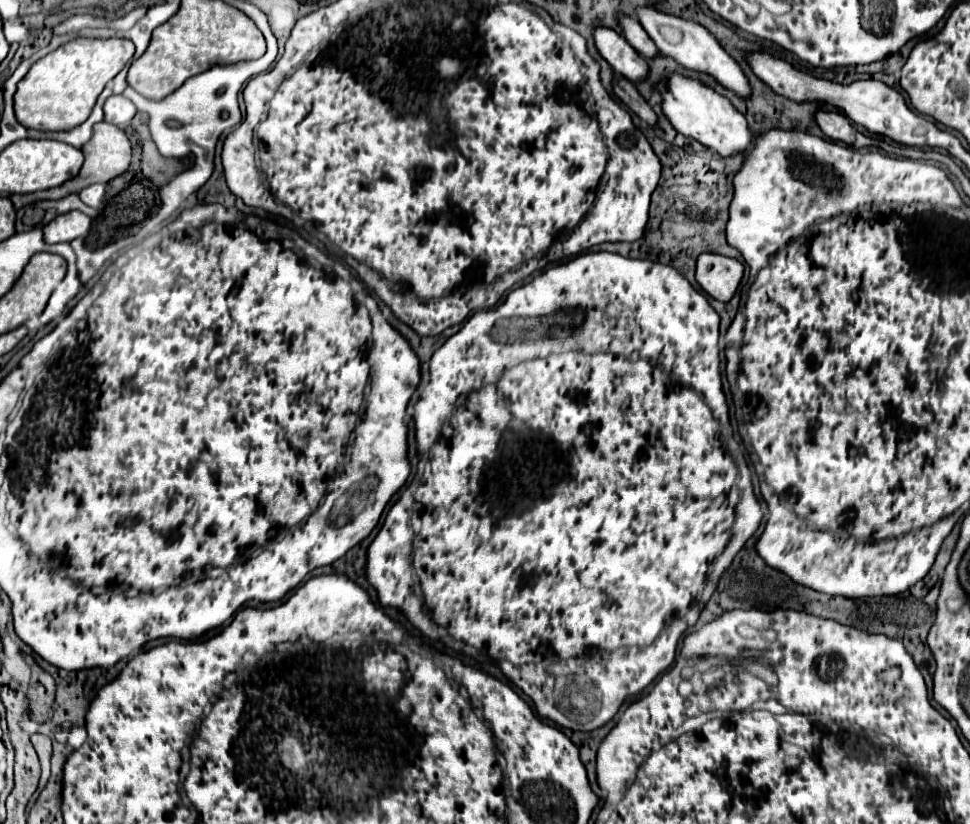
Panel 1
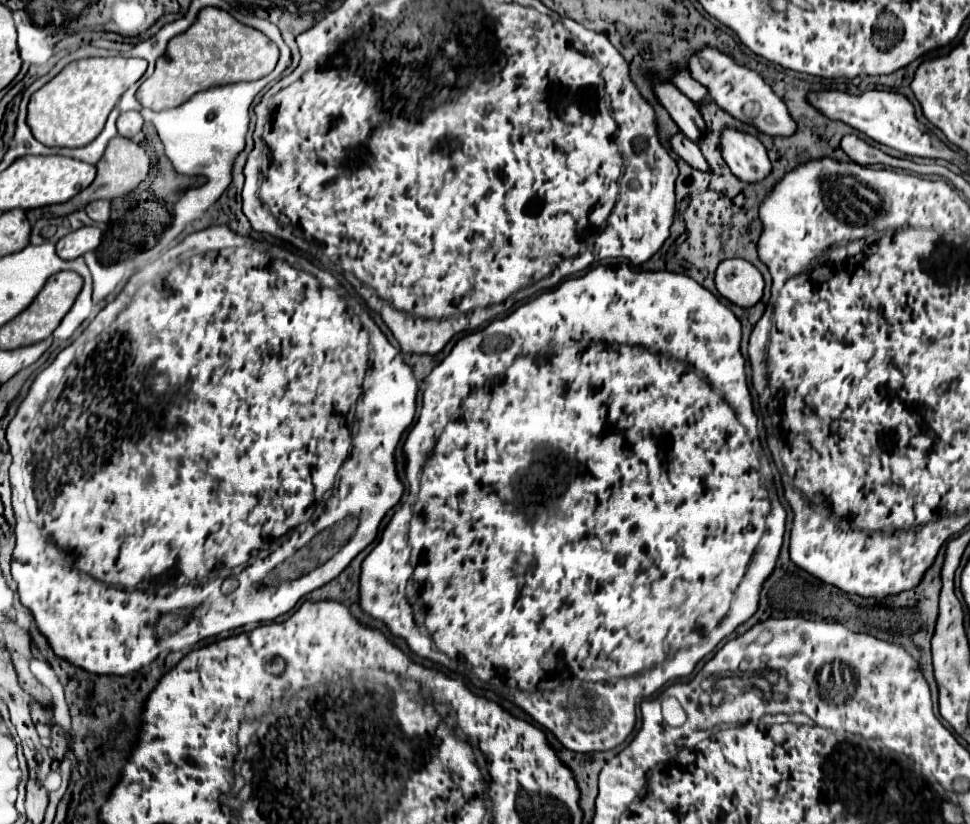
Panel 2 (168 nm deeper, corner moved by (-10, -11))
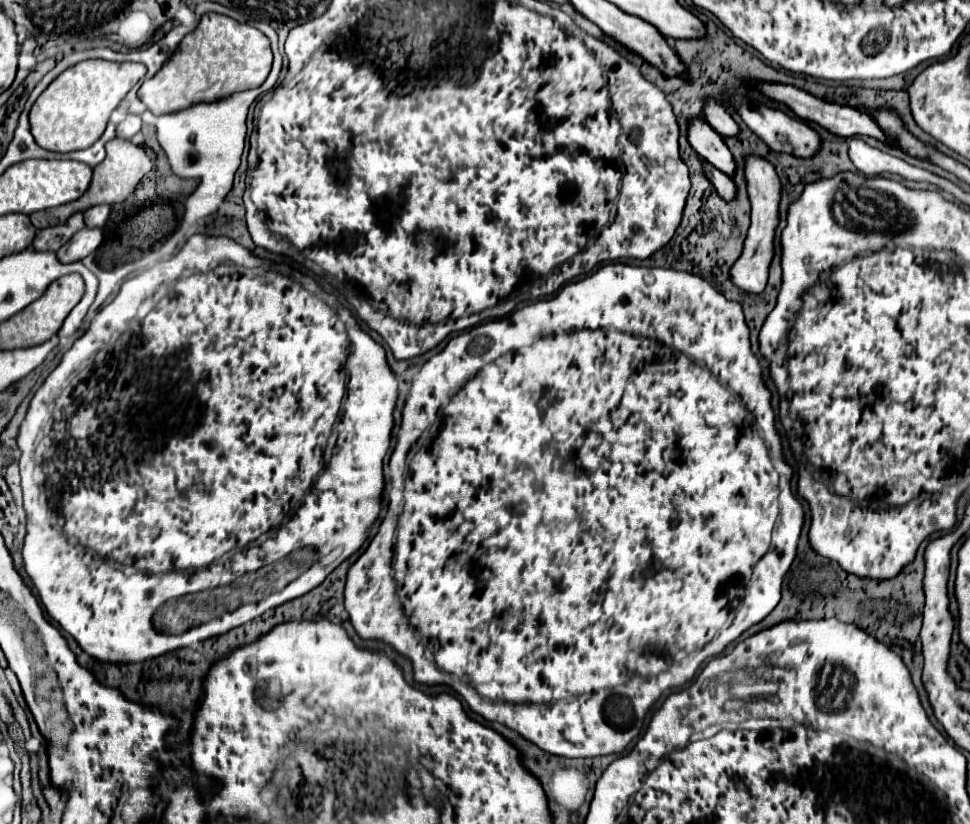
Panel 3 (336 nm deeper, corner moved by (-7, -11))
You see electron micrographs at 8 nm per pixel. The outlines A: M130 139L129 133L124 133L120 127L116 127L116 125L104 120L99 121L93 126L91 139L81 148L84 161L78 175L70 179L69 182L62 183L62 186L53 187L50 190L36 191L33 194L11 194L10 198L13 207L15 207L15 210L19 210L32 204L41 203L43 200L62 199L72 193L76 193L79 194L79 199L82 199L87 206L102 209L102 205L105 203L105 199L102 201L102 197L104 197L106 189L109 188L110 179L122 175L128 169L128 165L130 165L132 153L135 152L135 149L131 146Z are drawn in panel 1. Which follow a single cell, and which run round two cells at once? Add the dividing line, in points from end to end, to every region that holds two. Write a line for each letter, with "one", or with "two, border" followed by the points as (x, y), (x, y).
A: two, border (108, 185), (106, 183), (93, 182), (88, 184), (79, 194)

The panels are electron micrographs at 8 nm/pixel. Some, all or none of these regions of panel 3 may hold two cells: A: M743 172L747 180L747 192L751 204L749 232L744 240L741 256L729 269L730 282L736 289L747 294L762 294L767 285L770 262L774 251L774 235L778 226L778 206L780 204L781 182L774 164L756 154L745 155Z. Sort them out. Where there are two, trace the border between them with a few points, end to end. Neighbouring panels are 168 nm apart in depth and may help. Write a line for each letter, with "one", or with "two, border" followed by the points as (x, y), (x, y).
A: one

